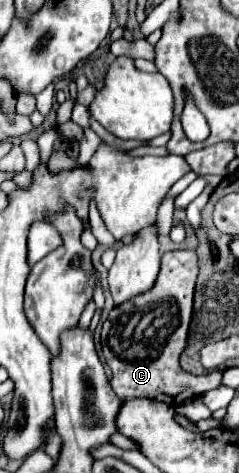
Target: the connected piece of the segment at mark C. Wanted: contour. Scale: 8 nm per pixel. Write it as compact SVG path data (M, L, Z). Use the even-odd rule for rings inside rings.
M169 251L161 259L161 273L157 283L153 285L151 291L119 305L113 307L107 321L103 323L101 331L101 345L103 345L103 355L107 365L113 371L111 377L111 387L121 399L137 399L137 397L147 397L147 399L157 399L157 397L197 397L203 395L209 389L215 389L221 385L223 371L213 371L207 375L191 375L181 369L179 357L183 349L187 347L187 331L191 325L191 315L193 315L193 293L195 293L195 279L197 279L199 267L197 267L197 253L195 251Z

